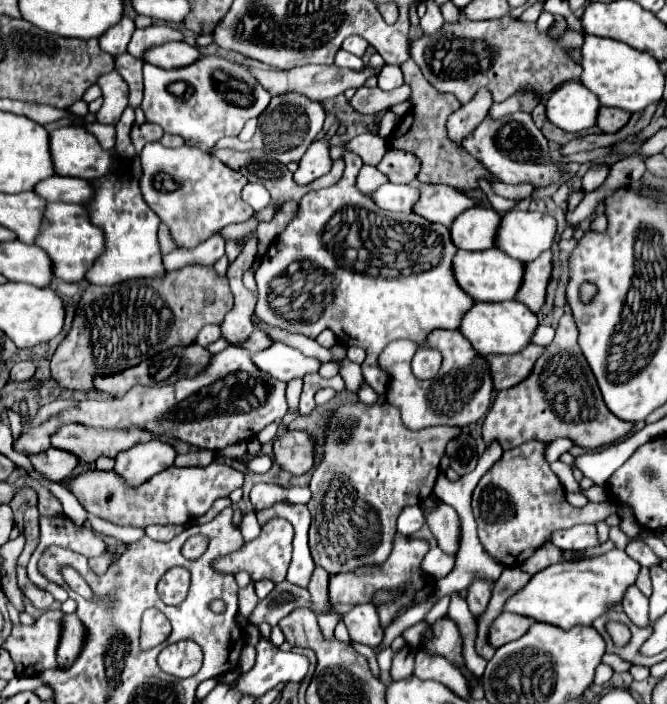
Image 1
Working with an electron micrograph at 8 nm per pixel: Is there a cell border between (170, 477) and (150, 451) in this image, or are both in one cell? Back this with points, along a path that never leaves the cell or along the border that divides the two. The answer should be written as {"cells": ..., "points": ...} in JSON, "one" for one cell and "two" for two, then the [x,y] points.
{"cells":"two","points":[[114,469],[118,475],[121,475],[128,482],[129,486],[136,487],[152,479],[155,474],[162,472],[165,468],[170,468],[174,465]]}

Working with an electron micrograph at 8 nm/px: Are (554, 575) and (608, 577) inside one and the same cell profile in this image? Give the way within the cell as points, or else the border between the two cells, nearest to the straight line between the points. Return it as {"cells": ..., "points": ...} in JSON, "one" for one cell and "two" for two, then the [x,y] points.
{"cells":"one","points":[[581,578]]}

